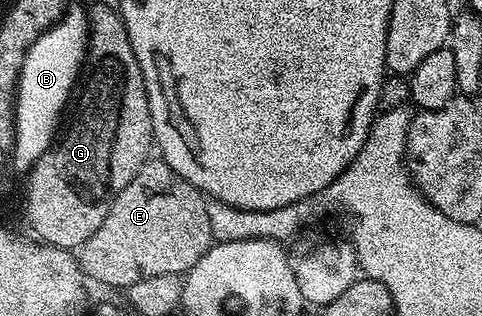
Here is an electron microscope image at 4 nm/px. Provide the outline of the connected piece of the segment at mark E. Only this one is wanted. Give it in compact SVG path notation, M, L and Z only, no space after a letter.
M159 158L149 159L148 163L126 182L126 190L122 190L114 198L106 218L102 218L102 226L86 238L86 242L78 249L80 270L89 281L97 280L100 284L109 284L112 288L125 290L132 283L155 275L187 274L212 247L212 231L210 230L209 201L203 192L190 186L170 166Z

